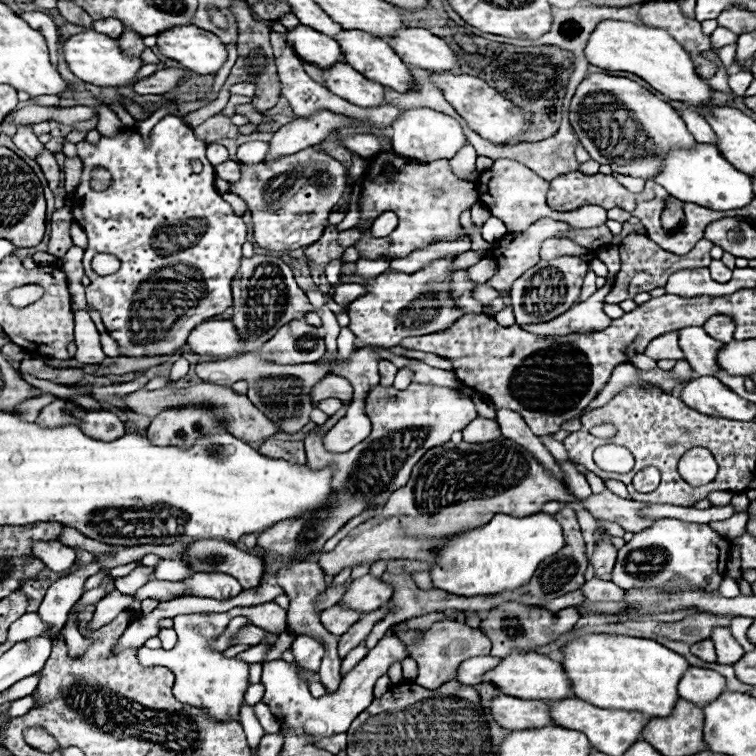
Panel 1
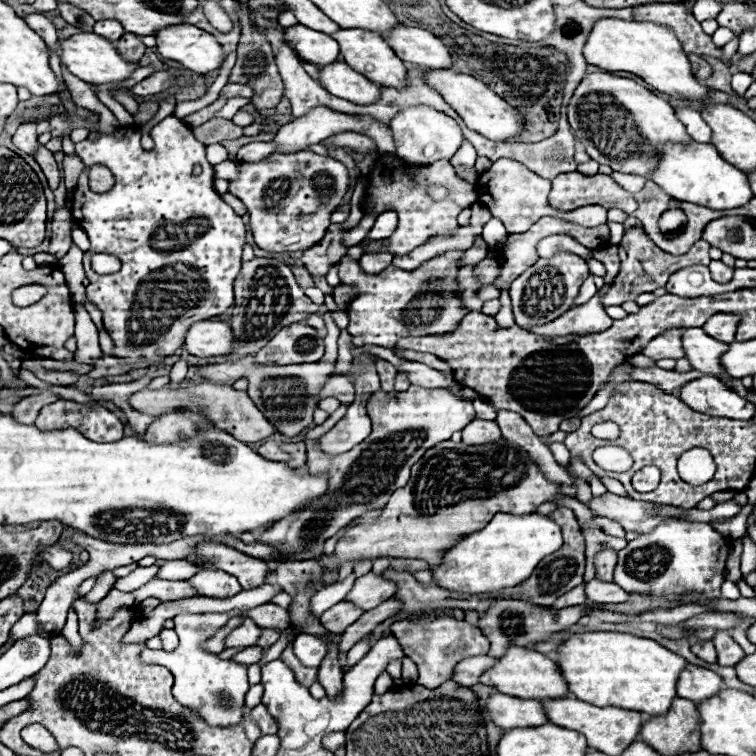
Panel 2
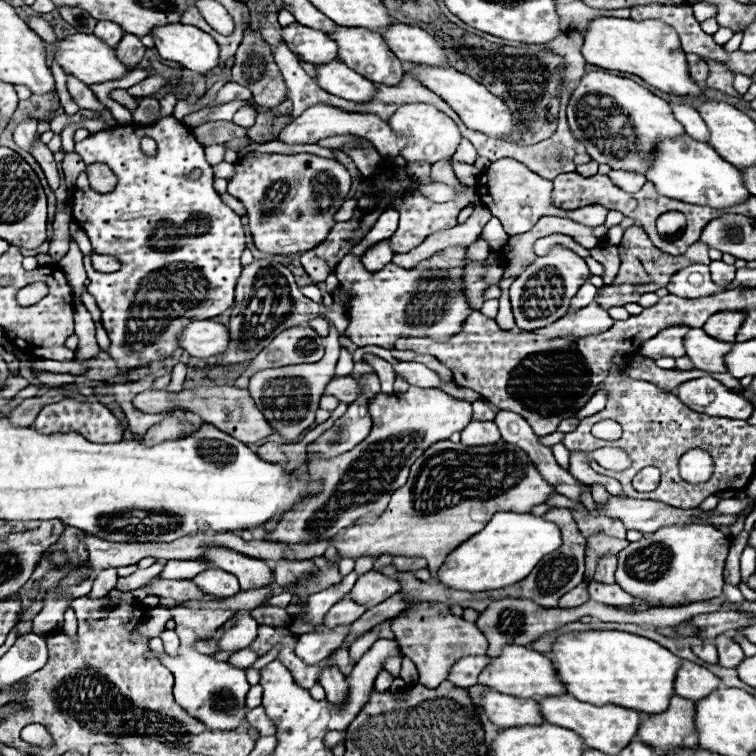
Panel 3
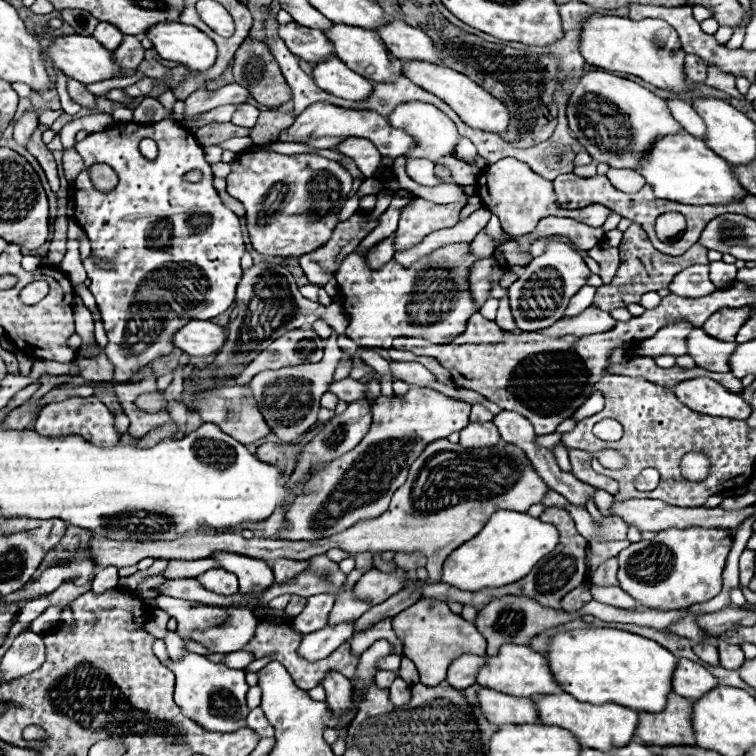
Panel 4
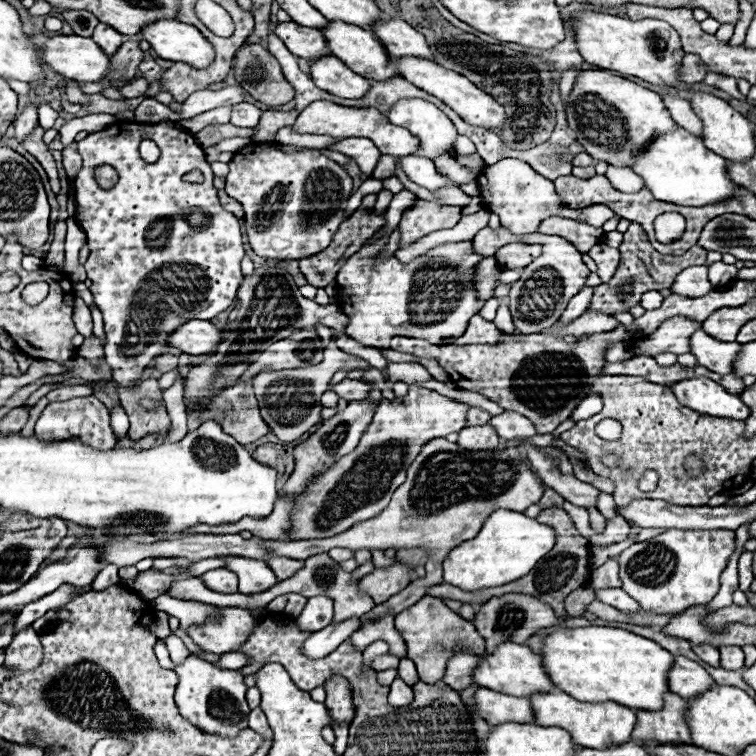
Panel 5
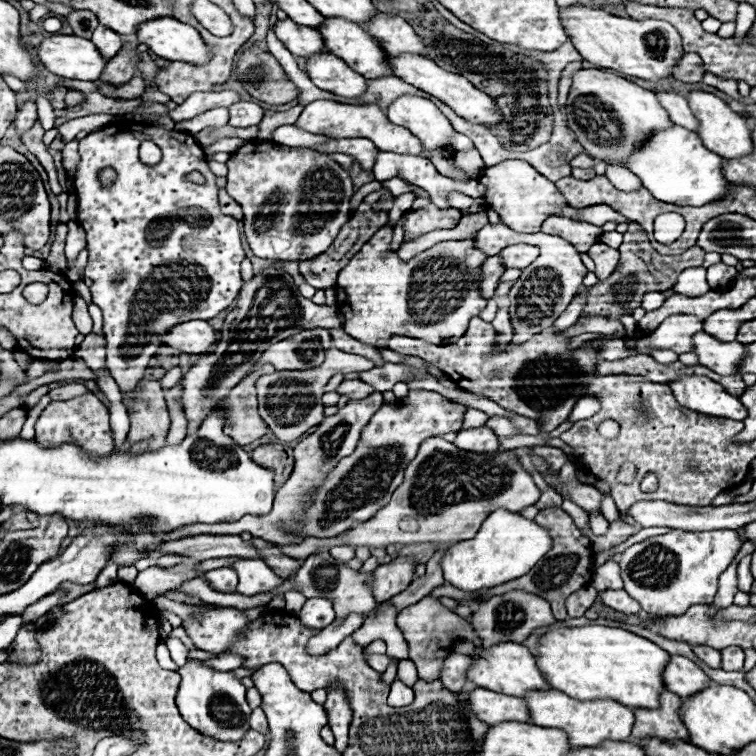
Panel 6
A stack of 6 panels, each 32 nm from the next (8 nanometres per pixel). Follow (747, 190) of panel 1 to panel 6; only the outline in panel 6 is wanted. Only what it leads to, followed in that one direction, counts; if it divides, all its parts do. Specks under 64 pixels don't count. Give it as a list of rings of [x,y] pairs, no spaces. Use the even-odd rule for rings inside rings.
[[[682,126],[658,130],[644,144],[636,146],[624,166],[632,170],[656,200],[680,206],[704,206],[724,198],[728,180],[722,176],[722,158],[704,148],[700,138]]]

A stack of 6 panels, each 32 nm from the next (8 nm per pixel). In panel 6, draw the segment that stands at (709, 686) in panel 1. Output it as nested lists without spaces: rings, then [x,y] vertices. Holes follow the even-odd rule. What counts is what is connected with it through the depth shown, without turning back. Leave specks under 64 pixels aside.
[[[672,654],[666,668],[664,668],[664,686],[678,694],[680,698],[688,698],[708,686],[710,678],[686,656]]]

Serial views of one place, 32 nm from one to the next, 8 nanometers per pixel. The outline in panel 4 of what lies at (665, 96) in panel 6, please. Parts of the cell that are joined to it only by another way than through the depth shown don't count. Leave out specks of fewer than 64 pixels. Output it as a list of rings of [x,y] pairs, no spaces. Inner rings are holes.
[[[670,98],[670,100],[666,100],[666,104],[668,104],[668,108],[670,108],[674,120],[676,120],[684,130],[688,130],[692,136],[704,140],[706,126],[704,126],[702,118],[694,112],[694,108],[692,108],[688,102],[678,100],[678,98],[674,98],[674,100]]]

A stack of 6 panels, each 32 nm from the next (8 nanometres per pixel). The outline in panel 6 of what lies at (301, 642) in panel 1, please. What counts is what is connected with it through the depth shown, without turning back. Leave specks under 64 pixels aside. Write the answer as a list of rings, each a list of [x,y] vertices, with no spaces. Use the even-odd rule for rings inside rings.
[[[348,614],[346,618],[338,618],[334,620],[330,626],[326,626],[322,630],[320,636],[314,636],[308,642],[308,652],[310,654],[326,654],[328,650],[336,648],[346,636],[354,634],[364,622],[362,614]]]

